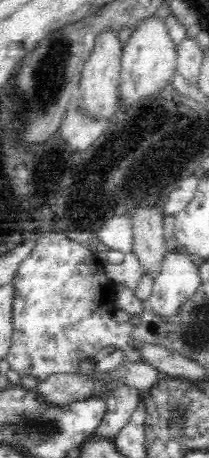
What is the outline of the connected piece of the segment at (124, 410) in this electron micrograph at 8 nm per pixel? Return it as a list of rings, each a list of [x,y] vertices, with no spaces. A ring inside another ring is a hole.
[[[124,385],[115,391],[112,391],[106,398],[107,411],[102,422],[96,427],[84,442],[92,438],[111,438],[129,425],[132,413],[135,412],[139,401],[142,400],[138,391],[128,385]]]

